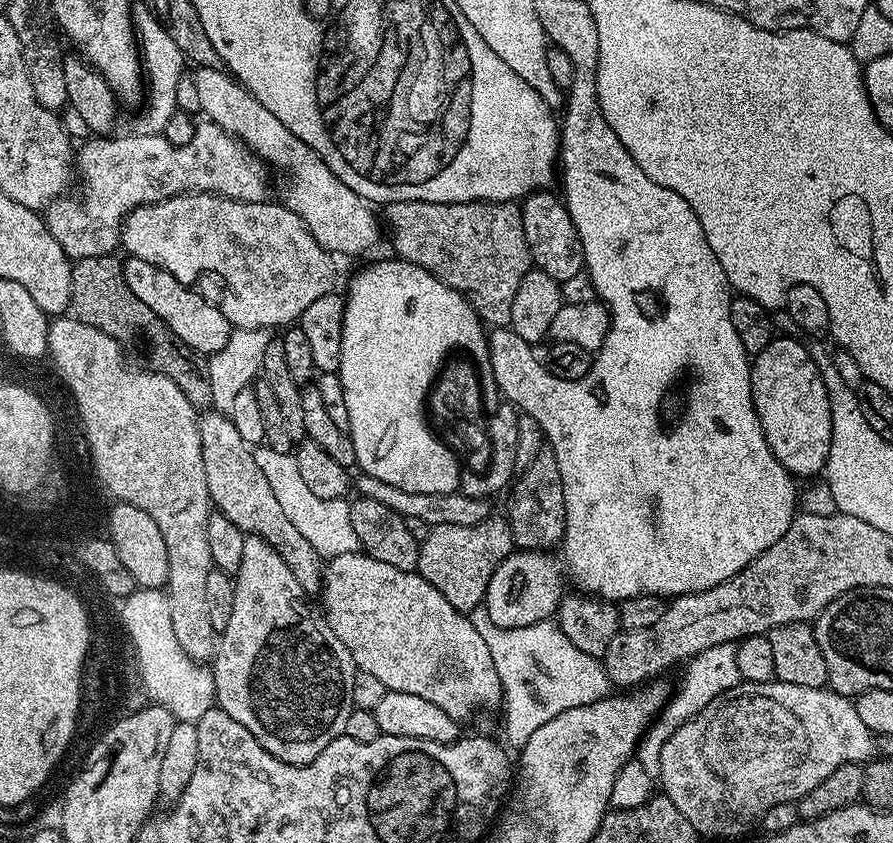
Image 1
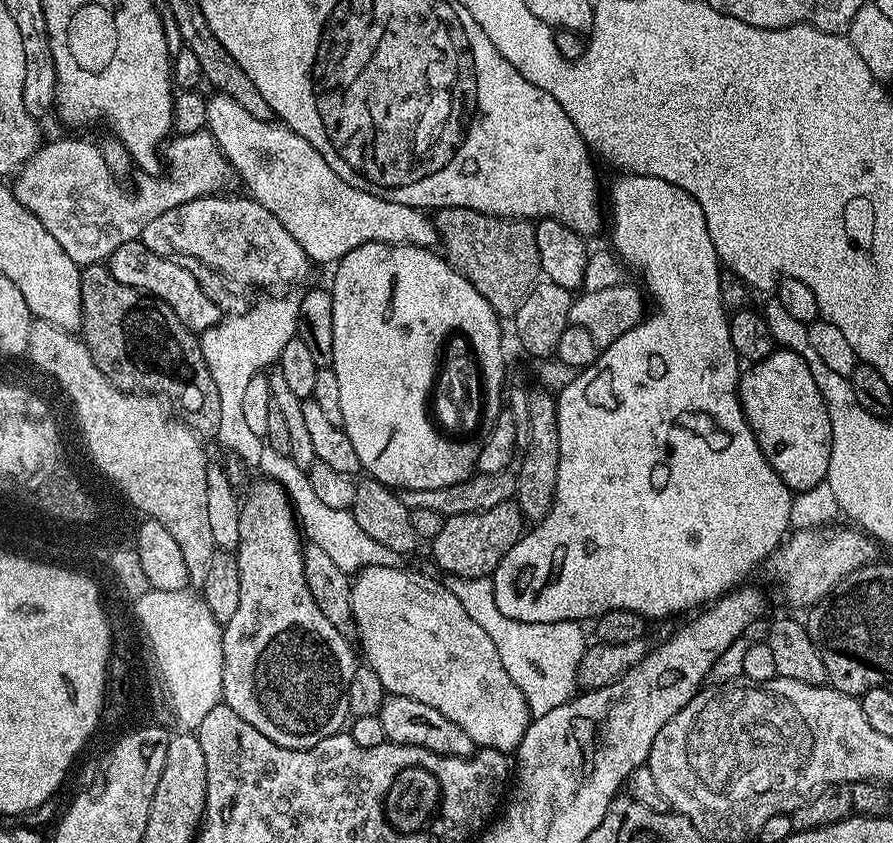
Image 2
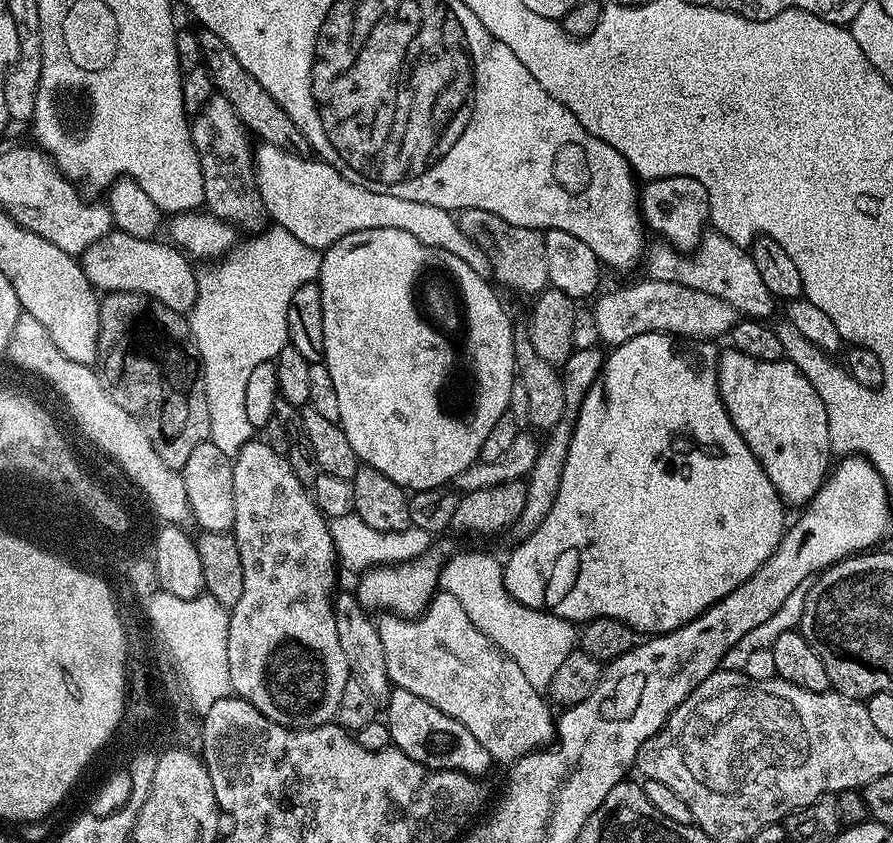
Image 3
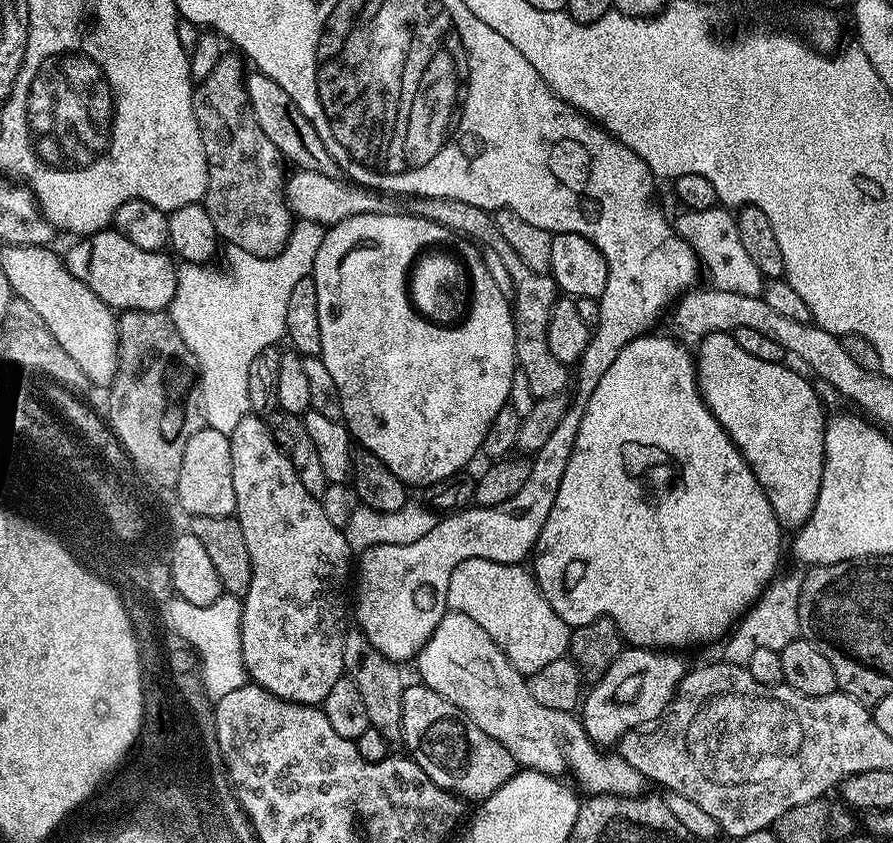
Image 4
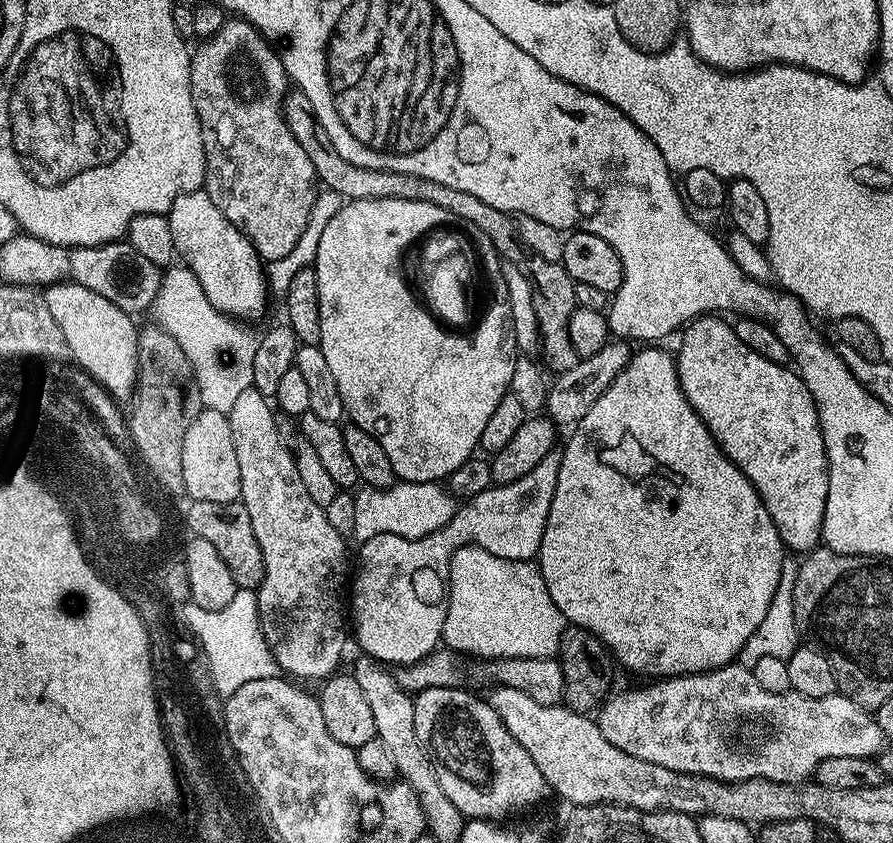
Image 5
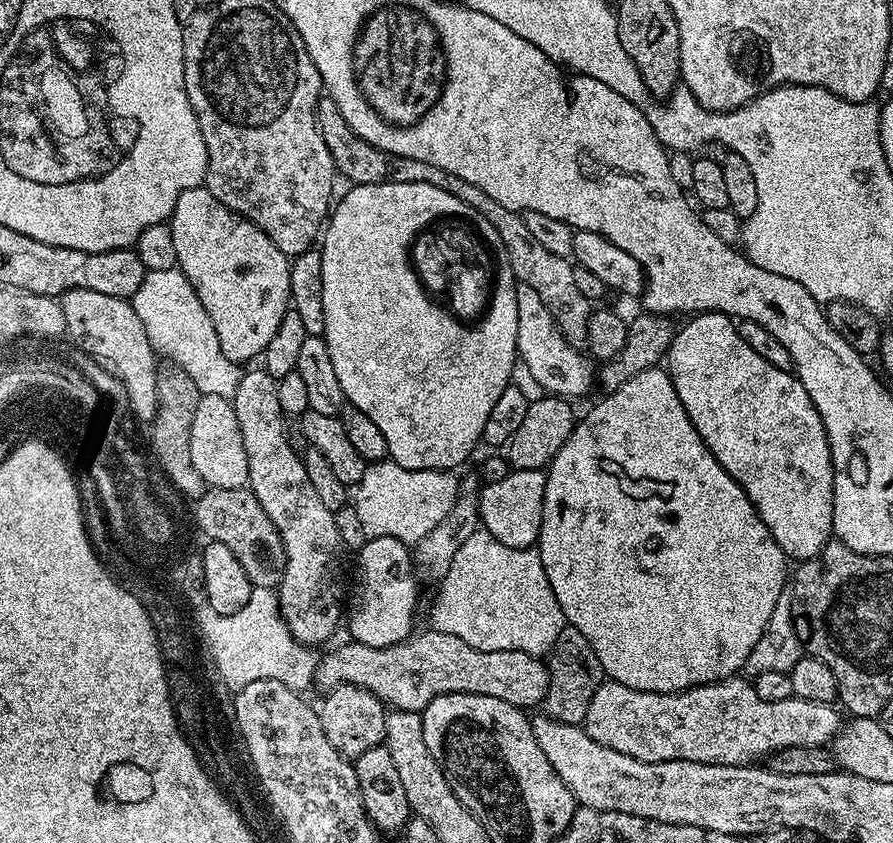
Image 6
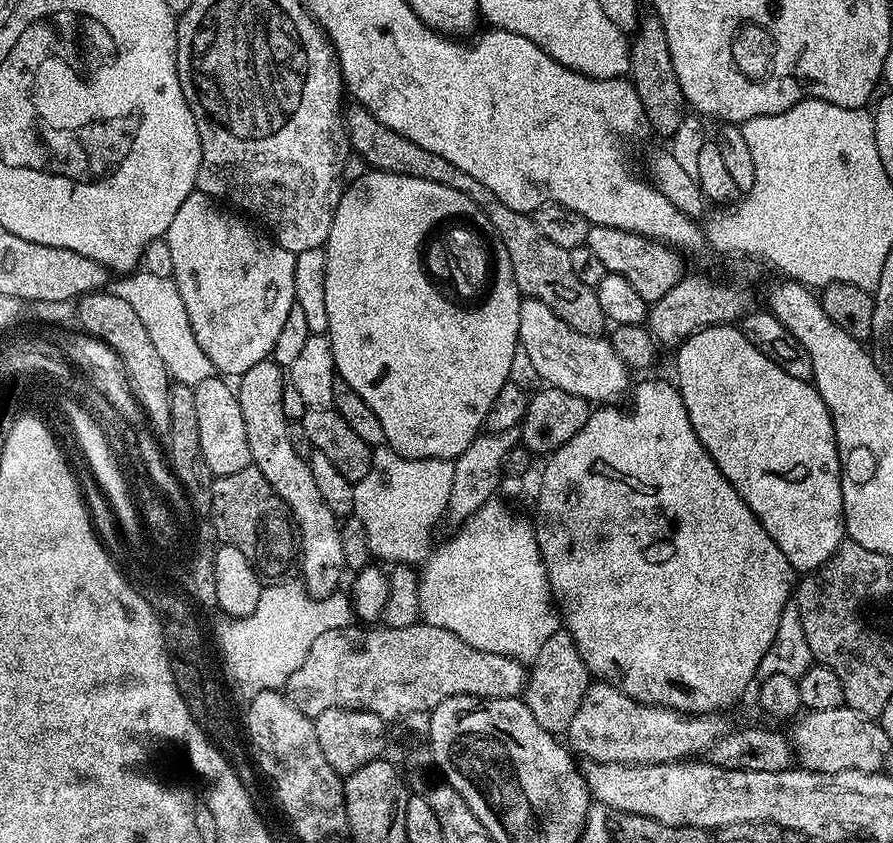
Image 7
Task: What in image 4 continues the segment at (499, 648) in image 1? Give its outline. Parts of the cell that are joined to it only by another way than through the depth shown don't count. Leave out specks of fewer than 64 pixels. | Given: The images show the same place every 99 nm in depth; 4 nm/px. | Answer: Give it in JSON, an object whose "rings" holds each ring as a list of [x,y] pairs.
{"rings":[[[470,558],[462,562],[454,574],[450,574],[448,607],[474,618],[525,678],[542,670],[542,666],[569,655],[572,628],[557,614],[554,606],[546,602],[542,590],[536,585],[535,575],[527,567],[486,558]]]}

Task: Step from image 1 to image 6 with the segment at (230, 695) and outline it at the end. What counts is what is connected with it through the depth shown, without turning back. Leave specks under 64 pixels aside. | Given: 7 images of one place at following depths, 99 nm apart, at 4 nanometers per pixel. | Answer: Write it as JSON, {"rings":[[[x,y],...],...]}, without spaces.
{"rings":[[[252,366],[252,368],[243,373],[238,382],[238,390],[230,397],[232,401],[232,409],[238,418],[238,430],[242,430],[242,446],[246,450],[246,466],[248,467],[247,487],[254,494],[254,498],[258,498],[258,502],[262,506],[262,510],[266,514],[266,518],[270,518],[270,522],[275,526],[280,540],[284,543],[284,572],[280,575],[280,583],[278,585],[278,597],[280,606],[280,616],[289,628],[290,634],[300,644],[307,646],[319,646],[323,640],[328,640],[336,632],[336,627],[342,624],[342,601],[346,596],[346,572],[344,576],[344,555],[346,549],[342,538],[338,534],[338,526],[336,525],[335,515],[326,510],[326,506],[322,506],[322,501],[318,499],[318,494],[314,490],[314,485],[310,482],[310,478],[306,478],[306,466],[304,465],[302,456],[290,450],[289,444],[286,442],[285,436],[282,434],[282,422],[285,418],[282,406],[278,406],[278,386],[276,381],[269,372],[265,372],[263,367]]]}

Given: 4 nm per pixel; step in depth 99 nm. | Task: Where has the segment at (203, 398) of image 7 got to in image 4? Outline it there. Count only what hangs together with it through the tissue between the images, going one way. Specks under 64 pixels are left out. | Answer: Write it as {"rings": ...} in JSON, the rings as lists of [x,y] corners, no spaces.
{"rings":[[[210,427],[199,428],[186,442],[186,454],[182,454],[182,474],[174,489],[174,500],[193,516],[231,516],[236,511],[234,498],[234,466],[230,454],[229,433]]]}

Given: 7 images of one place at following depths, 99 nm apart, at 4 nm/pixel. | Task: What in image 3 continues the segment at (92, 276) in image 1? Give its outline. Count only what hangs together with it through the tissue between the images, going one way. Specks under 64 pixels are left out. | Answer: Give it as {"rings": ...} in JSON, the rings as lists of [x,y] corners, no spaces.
{"rings":[[[109,292],[100,302],[98,356],[99,378],[114,403],[140,422],[166,466],[184,469],[194,446],[210,434],[204,370],[187,319],[149,296]]]}

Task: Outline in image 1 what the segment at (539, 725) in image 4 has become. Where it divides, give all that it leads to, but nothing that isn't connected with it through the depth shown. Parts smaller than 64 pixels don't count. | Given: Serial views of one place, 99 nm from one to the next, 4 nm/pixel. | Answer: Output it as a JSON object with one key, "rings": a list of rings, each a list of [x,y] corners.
{"rings":[[[363,551],[338,554],[327,561],[323,596],[322,615],[330,630],[334,630],[342,646],[350,650],[357,669],[374,674],[385,690],[426,698],[426,702],[434,702],[434,706],[446,710],[446,714],[457,722],[464,722],[475,708],[492,708],[501,703],[498,670],[494,670],[494,658],[490,658],[482,634],[474,630],[465,613],[454,610],[454,606],[450,606],[450,602],[446,602],[446,598],[442,598],[442,594],[438,594],[438,590],[430,586],[419,572],[397,570],[387,562],[378,562],[378,558],[365,556]]]}

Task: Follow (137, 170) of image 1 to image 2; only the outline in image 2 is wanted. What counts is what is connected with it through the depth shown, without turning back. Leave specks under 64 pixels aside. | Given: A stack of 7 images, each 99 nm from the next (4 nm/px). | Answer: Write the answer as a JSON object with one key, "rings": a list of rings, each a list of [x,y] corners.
{"rings":[[[207,130],[185,136],[173,135],[163,145],[162,164],[166,172],[168,168],[168,176],[141,175],[136,189],[128,193],[126,189],[120,188],[121,181],[107,168],[95,143],[91,144],[88,140],[52,140],[49,144],[48,141],[41,143],[35,154],[15,173],[16,184],[11,185],[11,190],[18,202],[22,202],[22,206],[26,206],[26,210],[30,210],[30,214],[34,214],[34,218],[38,218],[38,222],[42,222],[42,226],[50,230],[50,235],[58,241],[58,246],[62,246],[62,250],[70,254],[75,264],[103,264],[110,254],[114,254],[114,250],[118,250],[118,246],[139,240],[142,230],[146,230],[146,226],[150,226],[154,218],[166,214],[166,210],[174,210],[174,206],[194,202],[203,196],[223,193],[227,189],[224,187],[234,180],[232,166],[224,157],[223,149],[216,145],[216,139]]]}

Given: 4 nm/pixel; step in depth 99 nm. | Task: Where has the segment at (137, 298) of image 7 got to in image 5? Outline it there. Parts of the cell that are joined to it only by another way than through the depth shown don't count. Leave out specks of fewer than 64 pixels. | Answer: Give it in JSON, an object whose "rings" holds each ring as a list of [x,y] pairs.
{"rings":[[[169,267],[160,277],[158,294],[150,307],[150,316],[155,323],[182,346],[182,354],[190,358],[194,378],[198,382],[201,405],[210,410],[228,413],[230,406],[240,397],[242,390],[252,387],[254,378],[254,350],[257,333],[248,329],[249,325],[225,316],[206,298],[202,282],[194,278],[190,269]]]}

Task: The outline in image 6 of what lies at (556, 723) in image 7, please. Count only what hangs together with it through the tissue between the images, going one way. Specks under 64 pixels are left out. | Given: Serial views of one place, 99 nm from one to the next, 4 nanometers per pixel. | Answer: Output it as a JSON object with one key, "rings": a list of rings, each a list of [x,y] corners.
{"rings":[[[566,626],[562,634],[558,634],[551,652],[547,653],[546,663],[550,686],[542,705],[543,715],[558,722],[583,725],[586,710],[590,710],[594,693],[606,679],[602,666],[598,662],[598,654],[594,654],[590,642],[582,638],[579,630]]]}

